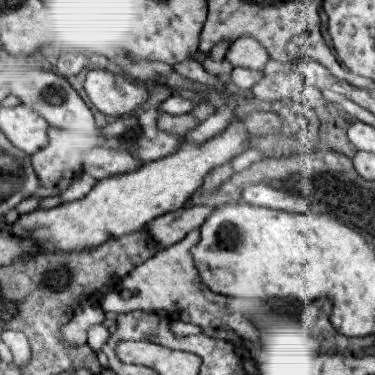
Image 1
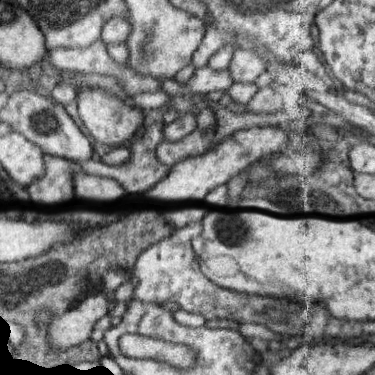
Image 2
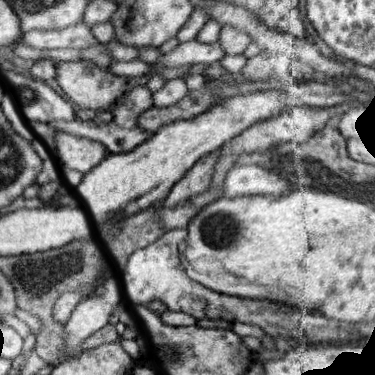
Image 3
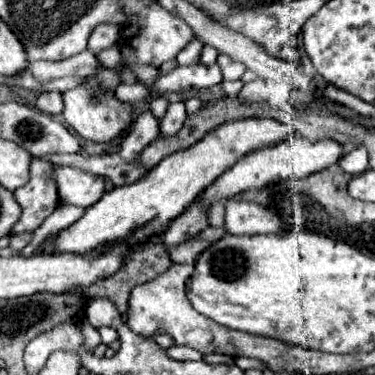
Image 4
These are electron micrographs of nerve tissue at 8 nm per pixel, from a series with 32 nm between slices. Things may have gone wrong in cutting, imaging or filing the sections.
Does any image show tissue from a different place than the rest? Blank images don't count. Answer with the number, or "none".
none

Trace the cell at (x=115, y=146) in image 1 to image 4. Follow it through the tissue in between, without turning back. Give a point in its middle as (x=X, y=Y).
(x=39, y=197)

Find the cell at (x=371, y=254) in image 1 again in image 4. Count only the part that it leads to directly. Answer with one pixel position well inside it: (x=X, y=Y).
(x=297, y=288)

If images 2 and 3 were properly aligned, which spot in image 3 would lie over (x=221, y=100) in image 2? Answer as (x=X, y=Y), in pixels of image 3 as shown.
(x=211, y=72)

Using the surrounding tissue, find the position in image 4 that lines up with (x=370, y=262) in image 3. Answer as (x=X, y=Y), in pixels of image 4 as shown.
(x=359, y=305)

